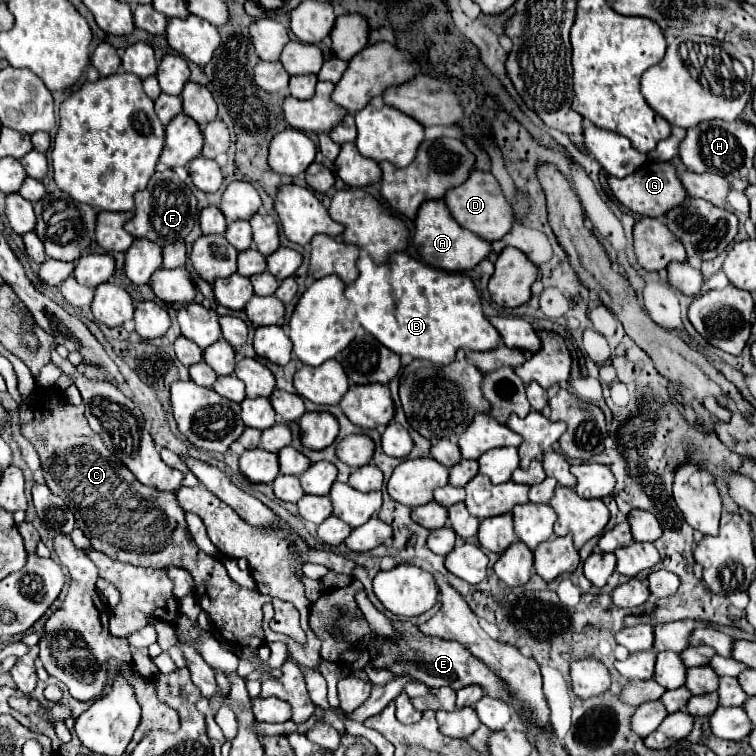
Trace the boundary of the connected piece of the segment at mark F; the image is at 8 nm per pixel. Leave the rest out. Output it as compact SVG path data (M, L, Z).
M167 168L163 172L155 172L147 188L135 194L135 216L125 224L125 230L135 238L153 240L163 248L177 240L183 240L197 224L197 218L199 208L195 194L185 182L179 180L179 176L173 170Z

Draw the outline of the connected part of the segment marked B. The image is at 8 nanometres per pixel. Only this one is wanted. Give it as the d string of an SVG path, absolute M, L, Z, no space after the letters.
M367 252L357 260L359 278L347 286L345 294L353 300L359 324L389 350L435 364L455 360L459 348L493 350L501 336L485 318L481 296L467 274L435 270L417 258L397 252L389 264L375 264Z

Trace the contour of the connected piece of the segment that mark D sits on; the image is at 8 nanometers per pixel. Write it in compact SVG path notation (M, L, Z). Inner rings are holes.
M473 170L469 180L453 190L449 190L445 194L445 202L453 214L453 218L467 230L479 234L481 238L493 242L493 240L501 240L515 222L515 214L511 204L507 202L507 198L501 192L499 182L495 180L495 176L491 172L481 172L481 170Z

